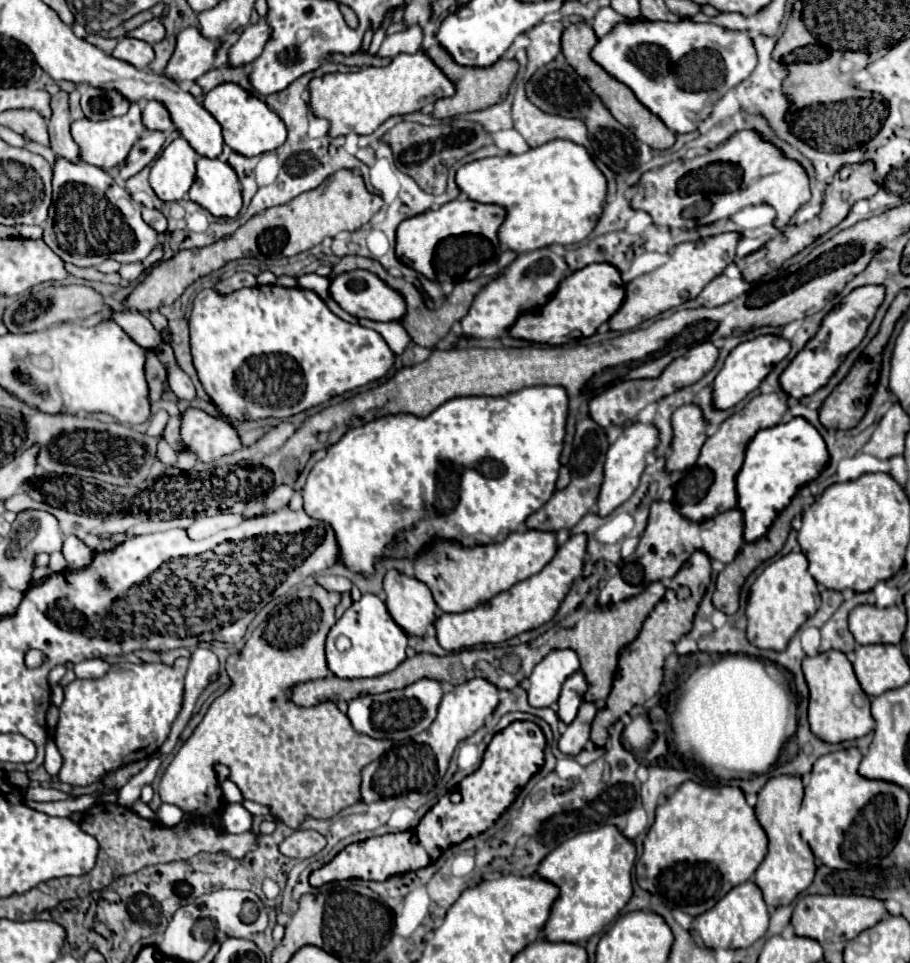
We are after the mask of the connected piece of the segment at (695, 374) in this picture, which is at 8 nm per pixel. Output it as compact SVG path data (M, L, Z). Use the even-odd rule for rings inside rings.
M704 342L704 344L698 344L696 348L690 348L684 356L672 360L672 364L668 364L668 368L664 368L664 372L658 376L658 378L652 379L640 379L640 380L626 380L626 382L620 382L608 390L604 390L600 396L592 398L592 402L588 404L588 410L590 410L590 418L600 424L602 428L612 428L612 426L624 426L624 424L630 424L636 420L638 412L648 406L650 402L656 402L668 394L672 394L674 390L680 390L680 388L686 388L694 382L698 382L716 362L718 358L718 350L712 342Z

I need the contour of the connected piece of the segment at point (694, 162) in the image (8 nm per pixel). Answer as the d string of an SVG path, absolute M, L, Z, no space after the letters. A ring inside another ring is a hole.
M750 130L734 134L718 150L710 150L704 156L676 160L642 174L636 188L630 206L648 212L652 222L664 228L696 228L702 222L730 218L748 206L760 204L772 206L776 212L774 226L784 228L792 214L810 200L808 178L800 164L786 160L772 144ZM644 184L652 184L654 192L646 196Z

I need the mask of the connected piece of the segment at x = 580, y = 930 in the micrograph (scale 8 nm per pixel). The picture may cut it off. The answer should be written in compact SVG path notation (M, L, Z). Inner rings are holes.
M612 824L582 832L554 848L536 872L560 888L560 896L544 926L544 938L552 942L586 942L590 936L602 932L632 898L634 860L634 844Z

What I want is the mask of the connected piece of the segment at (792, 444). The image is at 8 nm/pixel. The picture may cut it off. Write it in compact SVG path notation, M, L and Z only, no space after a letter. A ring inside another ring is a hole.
M792 418L756 432L746 446L744 464L736 476L738 508L744 518L744 540L752 542L764 536L774 518L790 504L798 488L812 482L828 464L828 450L814 426L804 418Z

